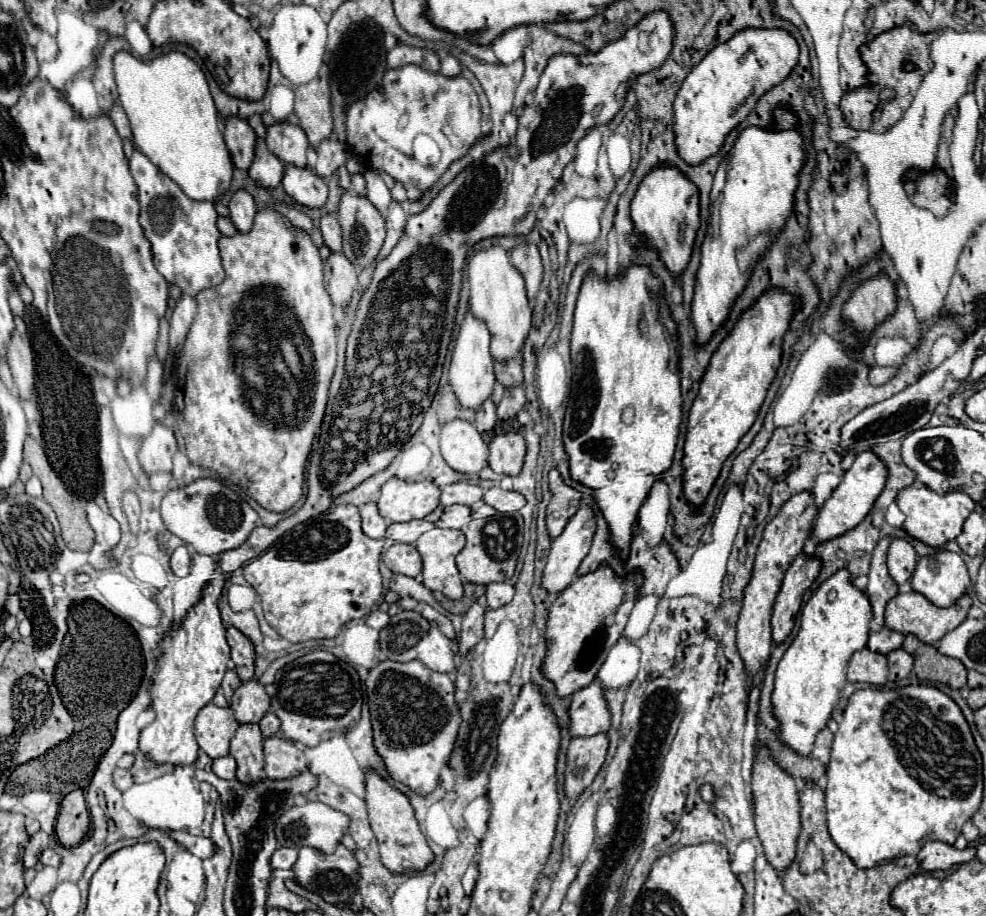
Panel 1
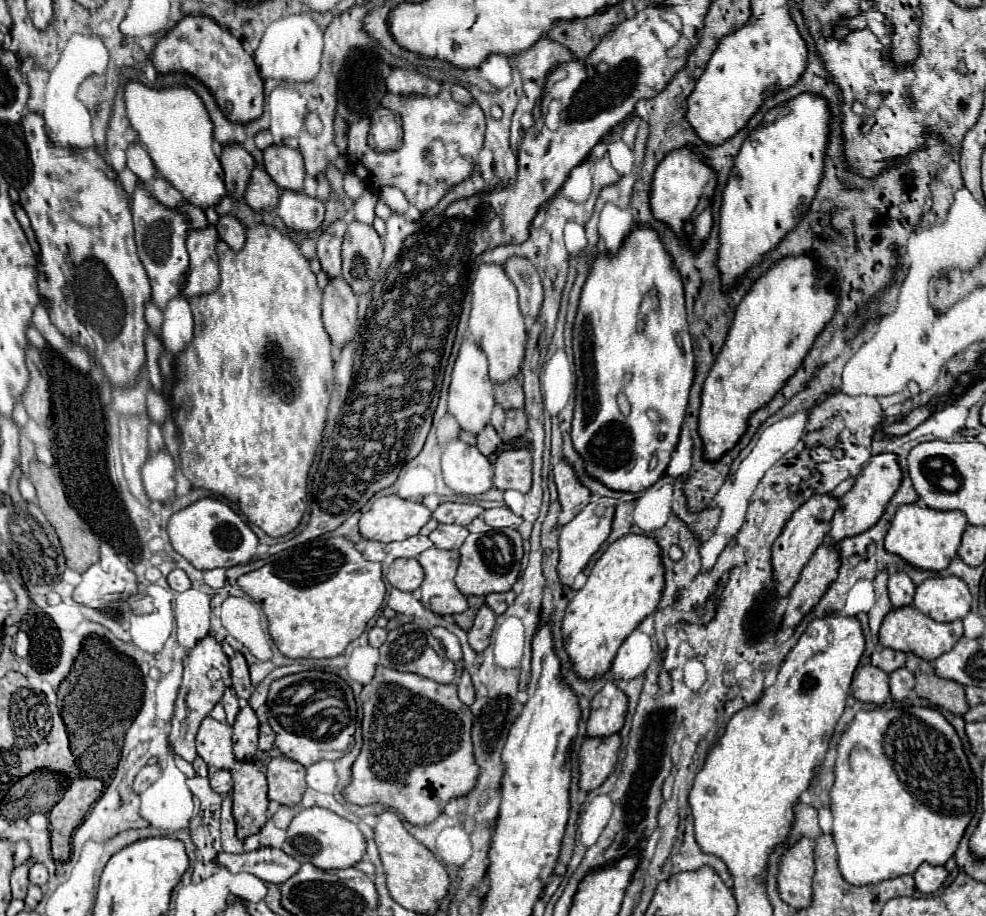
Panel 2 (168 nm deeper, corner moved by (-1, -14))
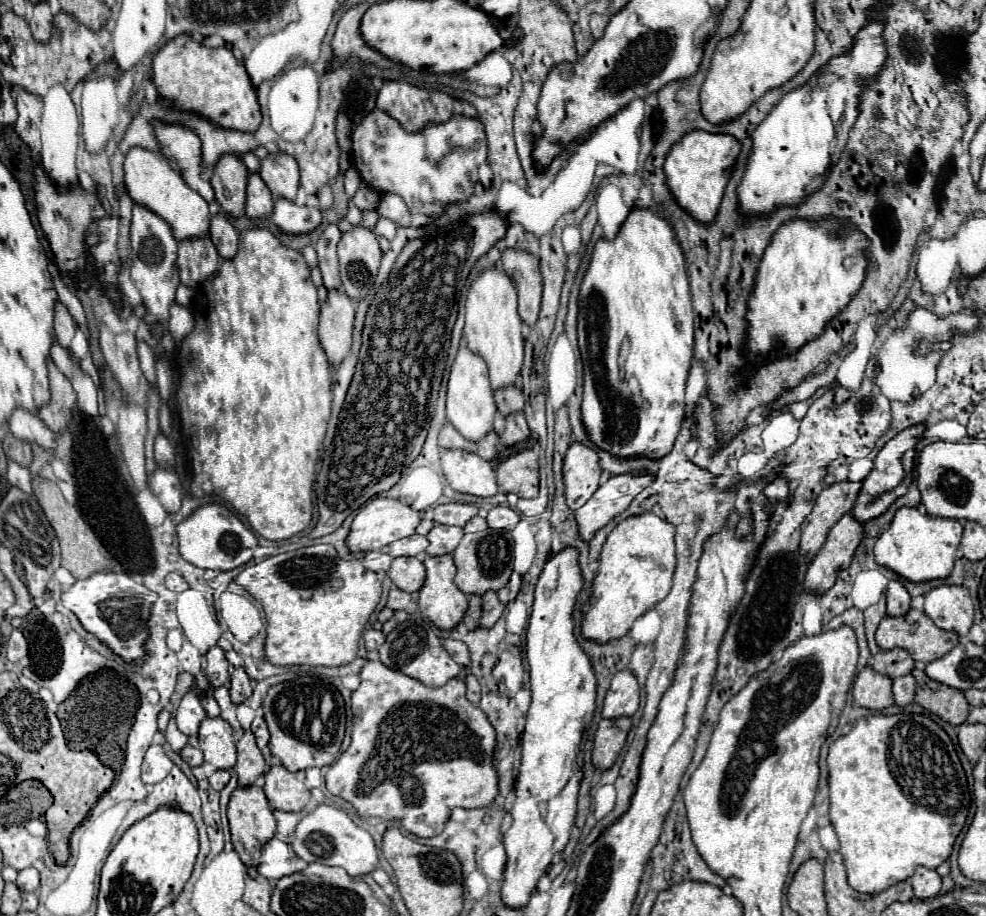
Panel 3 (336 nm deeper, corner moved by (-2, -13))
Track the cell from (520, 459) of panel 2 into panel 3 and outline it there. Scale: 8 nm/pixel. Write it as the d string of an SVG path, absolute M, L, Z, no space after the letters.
M525 449L497 467L497 483L501 491L515 493L521 499L537 497L539 493L539 467L537 453L533 449Z

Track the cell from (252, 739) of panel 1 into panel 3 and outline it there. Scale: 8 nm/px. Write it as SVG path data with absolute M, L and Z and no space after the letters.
M251 785L251 787L237 787L229 799L229 807L227 807L227 819L229 819L229 829L231 829L231 841L235 851L239 853L239 857L243 859L243 863L251 863L255 859L259 859L259 851L263 851L263 847L273 839L273 835L277 833L277 825L275 825L275 817L267 805L267 797L265 793Z

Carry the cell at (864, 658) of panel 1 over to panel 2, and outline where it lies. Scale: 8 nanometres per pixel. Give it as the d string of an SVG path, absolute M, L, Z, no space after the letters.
M862 666L856 670L852 680L852 696L862 702L872 702L882 706L890 700L888 674L874 666Z

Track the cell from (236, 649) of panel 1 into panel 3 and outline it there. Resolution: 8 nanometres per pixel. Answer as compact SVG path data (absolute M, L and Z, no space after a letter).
M243 667L233 669L233 673L231 673L231 687L229 687L229 693L231 693L231 701L233 701L235 705L239 705L239 703L243 703L245 699L251 697L251 693L253 693L253 689L251 689L251 681L249 681L249 677L247 677L247 673L245 673Z

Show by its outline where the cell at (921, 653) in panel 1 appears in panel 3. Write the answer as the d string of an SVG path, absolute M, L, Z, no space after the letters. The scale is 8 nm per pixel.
M913 669L911 675L917 679L917 693L915 693L917 705L921 705L929 713L941 717L943 721L947 721L951 725L965 723L965 719L969 715L969 703L959 689L941 685L937 681L929 679L919 669Z

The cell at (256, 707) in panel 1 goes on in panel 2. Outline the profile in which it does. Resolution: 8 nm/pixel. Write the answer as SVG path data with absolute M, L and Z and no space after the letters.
M244 704L232 726L234 754L238 760L254 758L254 754L258 750L258 728L260 728L260 720L258 720L256 712L248 704Z

